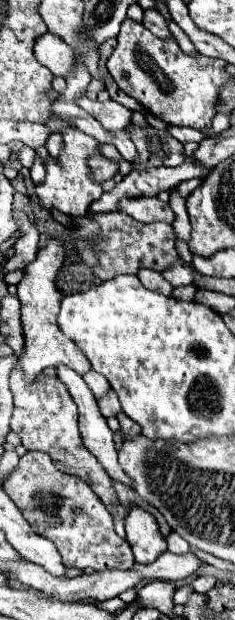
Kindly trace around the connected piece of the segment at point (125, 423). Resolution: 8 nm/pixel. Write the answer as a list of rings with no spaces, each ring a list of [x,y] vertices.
[[[124,412],[118,414],[118,420],[120,420],[120,430],[128,432],[128,436],[134,436],[134,434],[140,432],[140,426],[132,418],[128,418]]]

